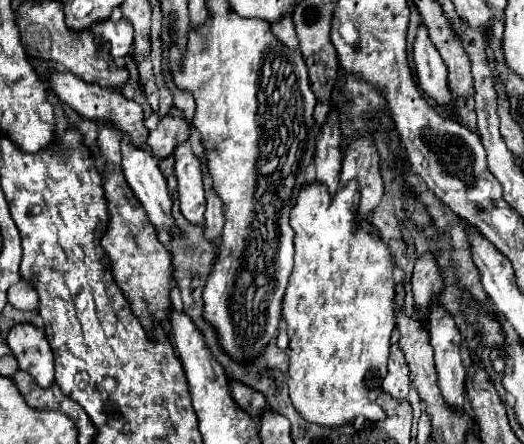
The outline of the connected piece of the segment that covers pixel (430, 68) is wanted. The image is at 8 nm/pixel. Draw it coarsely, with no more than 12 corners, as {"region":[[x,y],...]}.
{"region":[[424,23],[416,29],[414,67],[424,93],[442,105],[454,99],[446,65]]}

